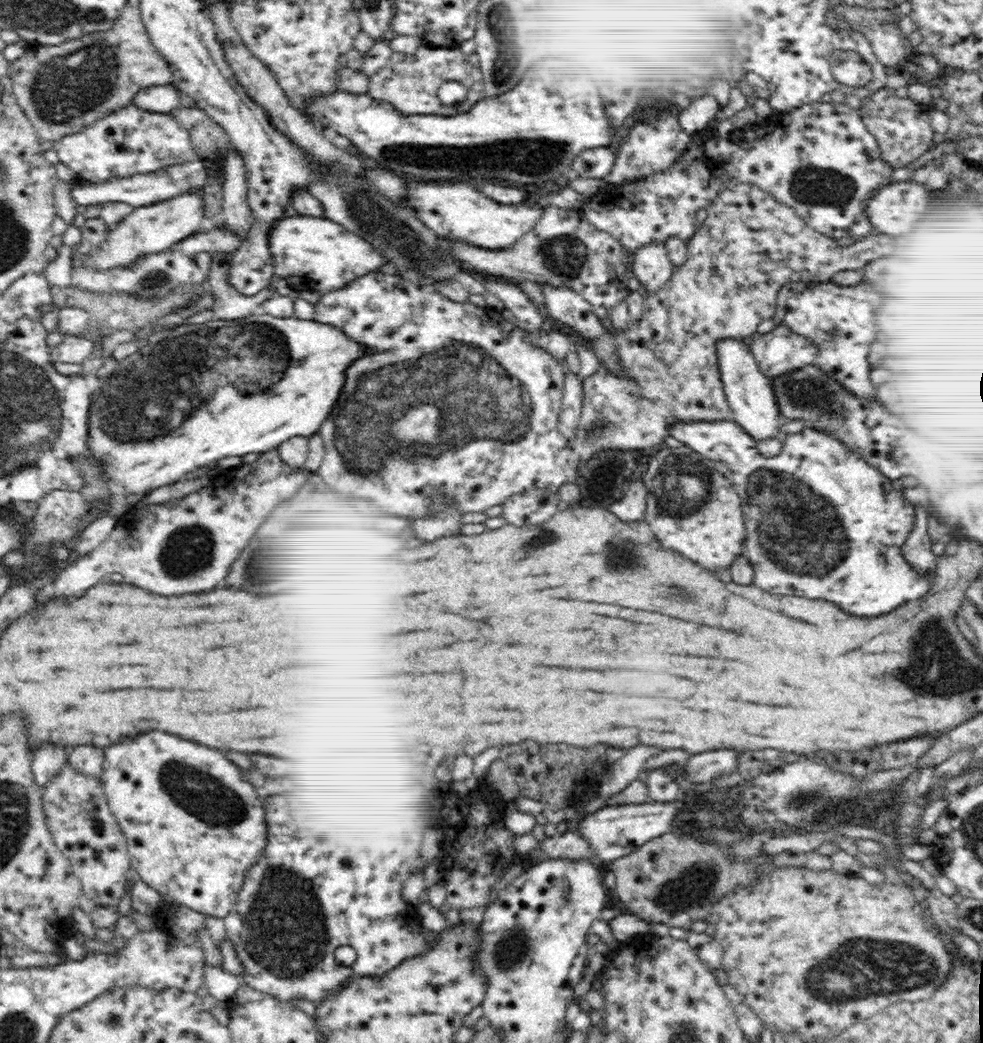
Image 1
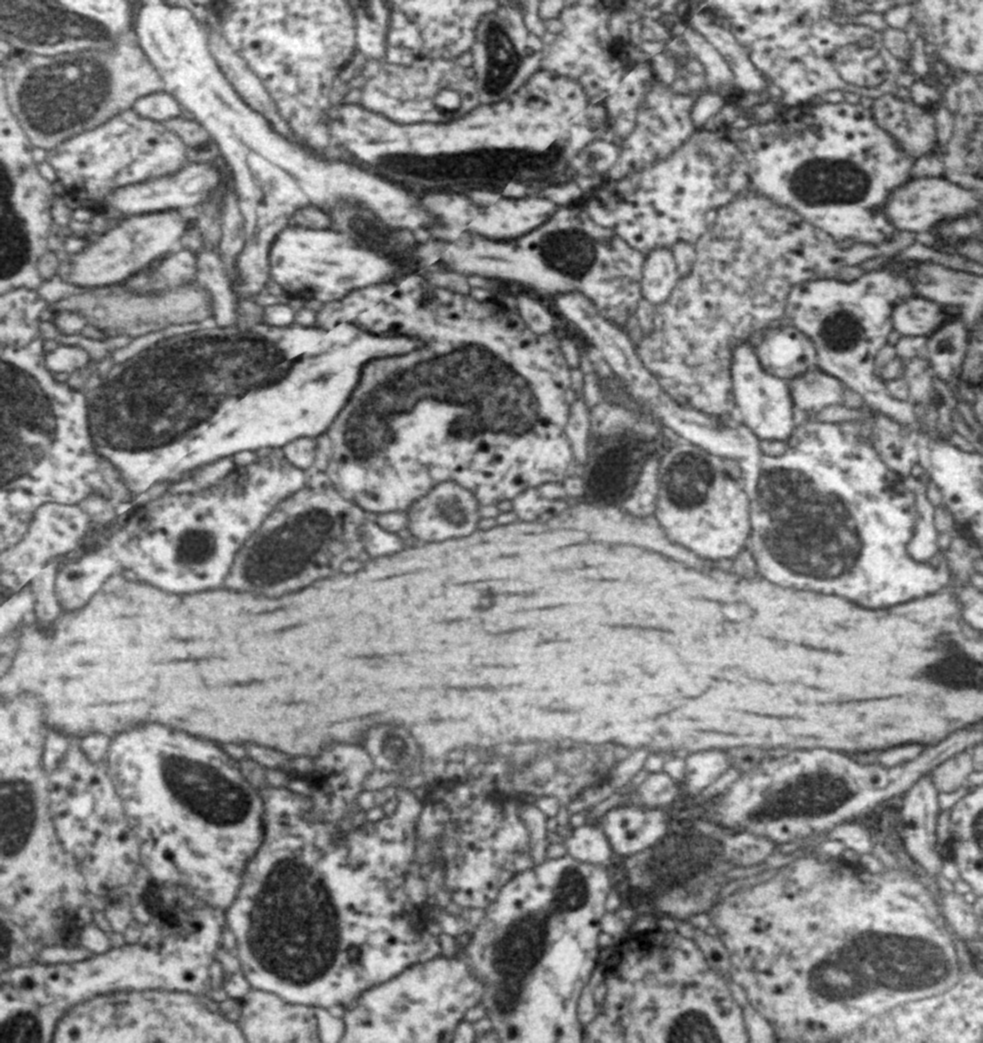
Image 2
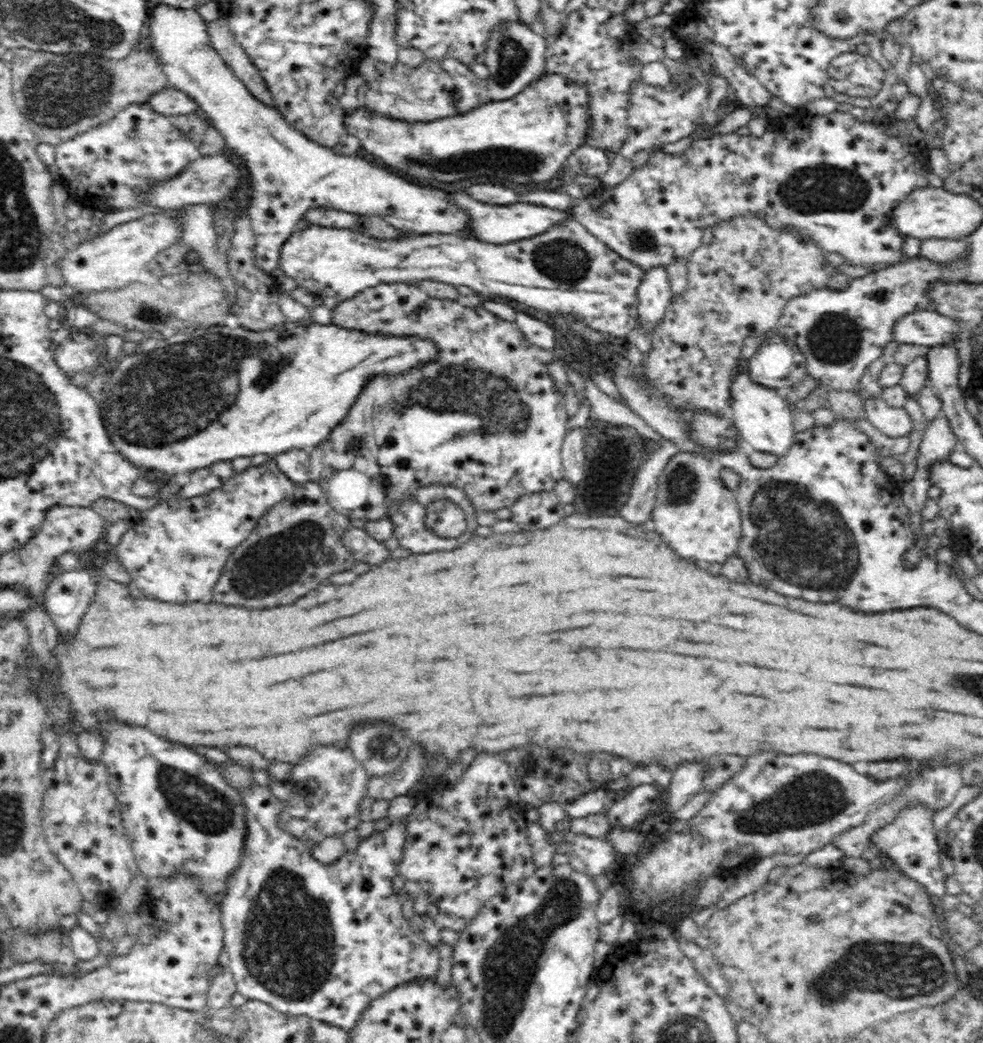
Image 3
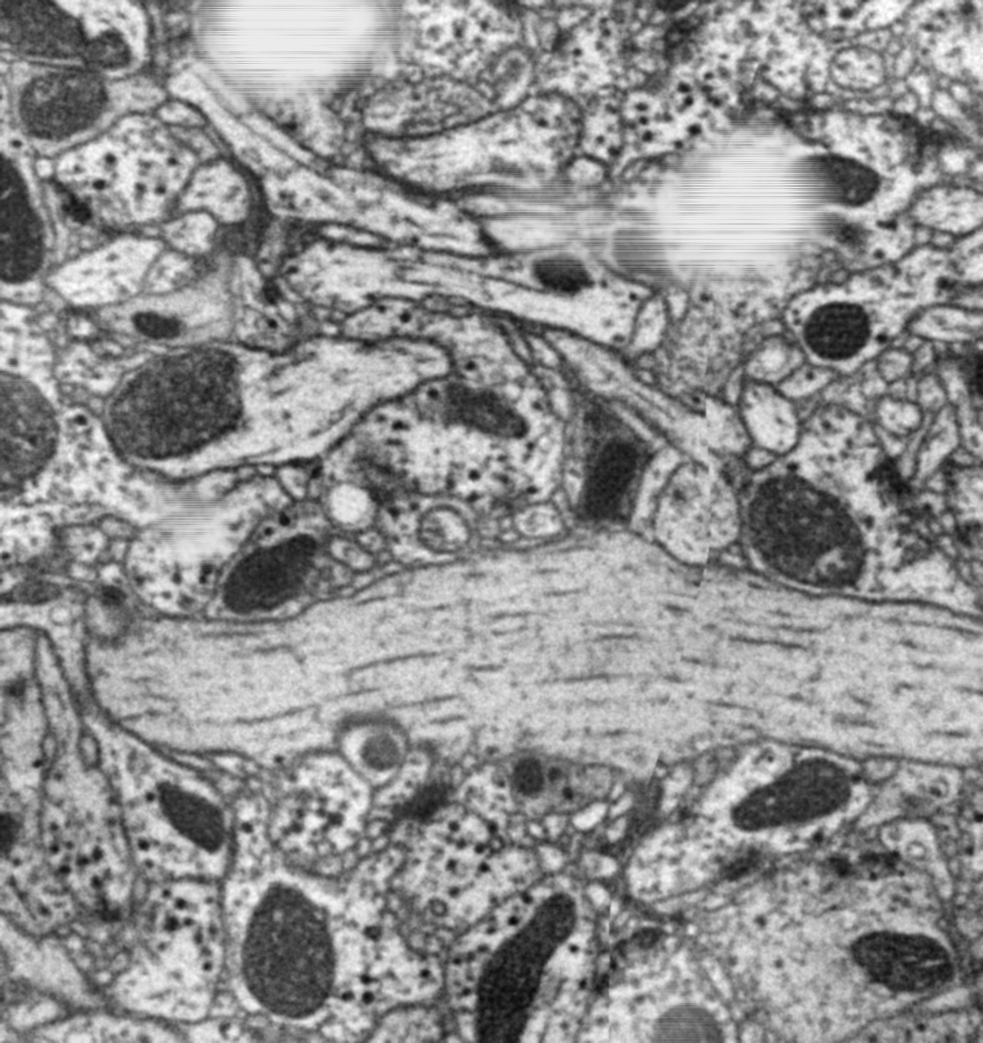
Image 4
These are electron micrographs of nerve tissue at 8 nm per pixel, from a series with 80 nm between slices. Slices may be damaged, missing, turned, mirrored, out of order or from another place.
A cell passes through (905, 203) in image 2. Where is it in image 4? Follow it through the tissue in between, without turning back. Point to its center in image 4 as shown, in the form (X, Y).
(957, 210)

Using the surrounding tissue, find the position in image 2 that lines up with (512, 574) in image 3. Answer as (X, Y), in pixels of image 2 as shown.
(519, 568)

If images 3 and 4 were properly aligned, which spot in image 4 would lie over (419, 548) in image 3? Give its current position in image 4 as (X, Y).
(418, 557)

